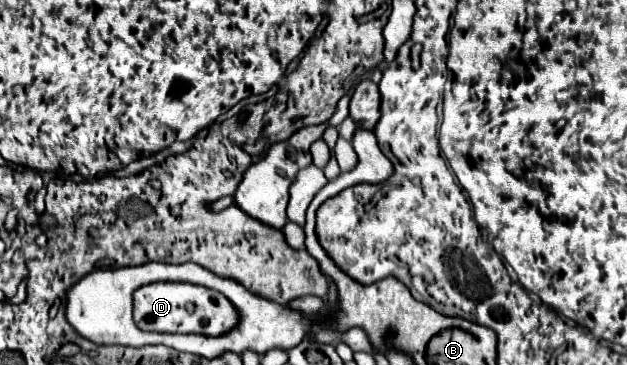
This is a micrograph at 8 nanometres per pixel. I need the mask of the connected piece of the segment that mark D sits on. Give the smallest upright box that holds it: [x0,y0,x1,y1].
[134,282,240,336]

